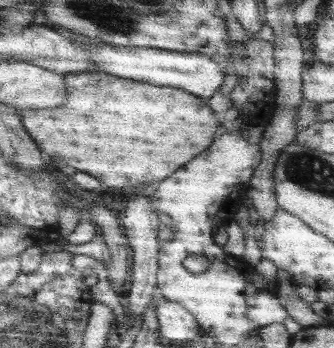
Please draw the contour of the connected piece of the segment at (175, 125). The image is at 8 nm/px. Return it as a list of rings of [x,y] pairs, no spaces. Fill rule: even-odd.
[[[83,71],[63,77],[69,87],[69,101],[57,109],[23,109],[25,129],[47,155],[97,177],[107,187],[123,189],[137,187],[141,183],[159,183],[171,177],[179,167],[191,163],[191,159],[201,155],[207,147],[213,147],[211,143],[219,133],[223,133],[223,125],[207,107],[207,101],[189,91],[121,79],[99,71]]]

